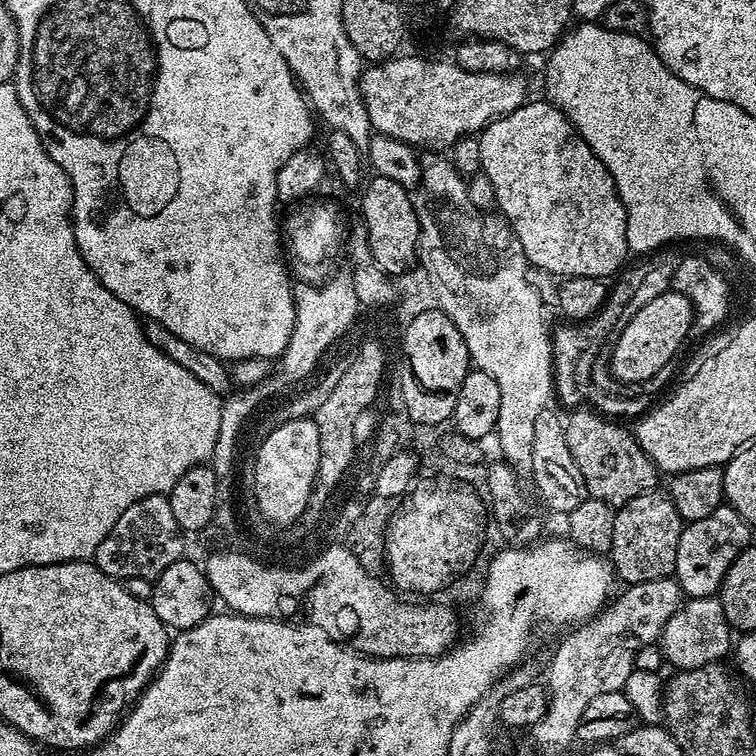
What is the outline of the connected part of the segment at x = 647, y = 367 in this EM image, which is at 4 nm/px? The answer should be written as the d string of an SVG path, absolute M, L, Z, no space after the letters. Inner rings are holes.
M667 290L658 297L652 298L650 302L646 302L646 306L643 306L642 310L638 310L638 314L634 315L634 318L630 318L630 322L624 327L614 346L611 359L612 376L622 384L642 383L644 380L653 378L654 374L663 368L669 367L673 363L672 355L683 346L684 339L689 339L693 319L692 304L681 292Z

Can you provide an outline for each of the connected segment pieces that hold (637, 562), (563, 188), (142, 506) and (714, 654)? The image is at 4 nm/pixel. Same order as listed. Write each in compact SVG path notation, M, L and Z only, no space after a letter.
M649 490L630 498L616 508L614 518L614 542L610 553L612 571L624 579L625 585L638 582L654 582L658 578L669 578L675 573L678 558L678 538L682 534L685 521L681 520L672 497L664 490Z
M534 100L525 102L510 114L499 116L479 133L480 166L486 178L490 178L490 186L494 186L497 209L522 244L529 265L540 267L556 278L611 277L621 271L620 263L630 256L626 238L628 211L614 186L614 178L555 104Z
M167 495L147 496L134 502L130 510L122 510L122 518L118 518L118 522L110 526L110 534L102 538L94 563L102 574L121 582L130 578L155 581L166 566L174 566L174 562L185 555L184 540L186 533L174 519L174 510L170 510Z
M708 597L706 599L690 598L685 601L679 610L671 616L670 621L661 632L660 647L662 649L663 659L670 665L674 666L673 669L677 671L684 671L686 669L698 669L704 665L719 663L724 656L731 651L734 642L734 632L730 628L729 623L726 622L725 611L717 597Z

